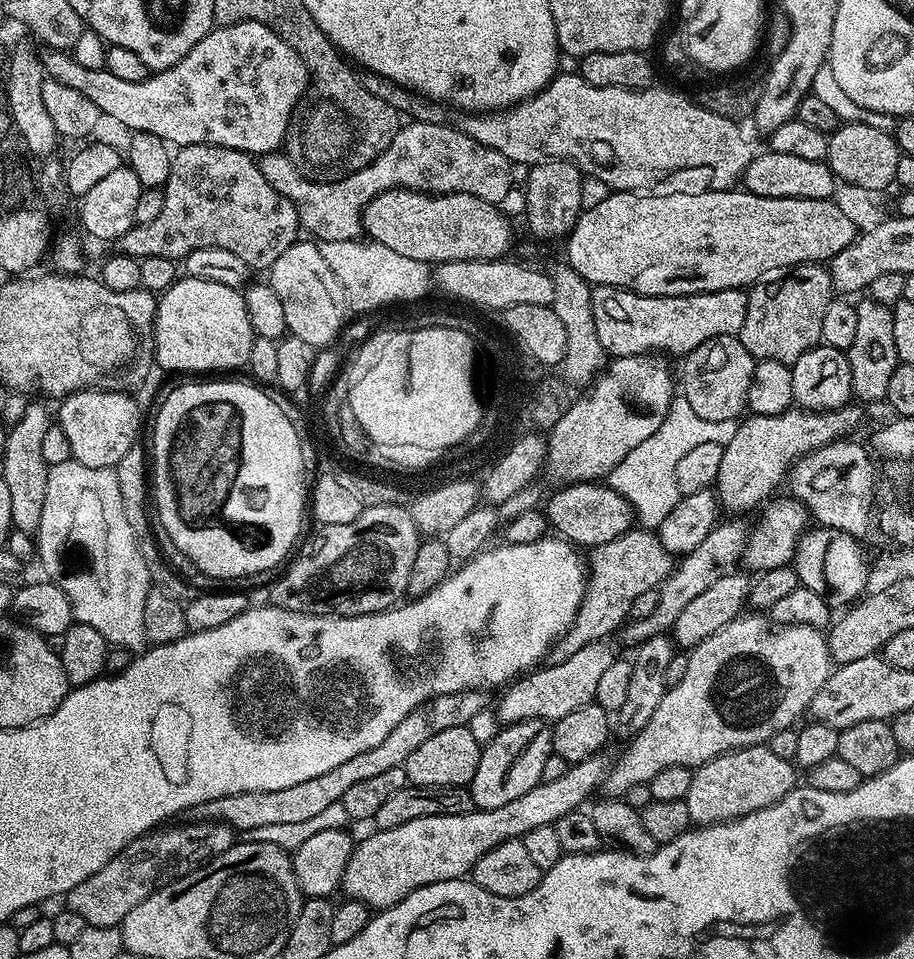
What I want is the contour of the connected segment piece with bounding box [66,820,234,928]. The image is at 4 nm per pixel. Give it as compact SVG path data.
M214 820L176 823L180 822L161 826L126 845L98 874L90 874L86 882L78 882L78 886L68 892L66 907L74 910L88 926L117 927L138 902L146 902L150 894L222 855L234 843L234 833L226 824Z

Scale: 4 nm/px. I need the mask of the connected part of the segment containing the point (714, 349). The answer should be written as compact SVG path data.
M739 336L710 338L683 357L684 369L678 372L679 391L699 417L712 422L736 420L745 415L748 407L750 378L754 378L756 361L750 350L742 346Z

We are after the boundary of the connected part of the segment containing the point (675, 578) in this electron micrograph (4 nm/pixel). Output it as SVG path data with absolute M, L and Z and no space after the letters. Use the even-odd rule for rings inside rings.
M725 519L716 525L713 532L706 534L706 539L700 545L694 546L694 550L679 557L673 571L659 584L658 606L654 610L654 614L650 614L650 618L641 620L629 619L623 625L622 635L624 634L625 638L629 640L629 645L635 646L641 644L646 638L665 635L674 626L674 622L678 622L678 614L682 614L682 609L692 599L698 598L698 594L702 594L702 590L710 590L713 582L718 582L718 578L733 571L741 563L744 547L747 546L750 535L750 524L744 520L747 519Z

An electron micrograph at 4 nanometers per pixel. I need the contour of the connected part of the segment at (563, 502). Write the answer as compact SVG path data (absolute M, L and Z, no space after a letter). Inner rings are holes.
M570 482L560 488L556 493L547 497L542 511L548 517L549 529L557 537L563 538L569 544L579 546L584 550L591 550L603 543L611 542L614 539L626 534L634 528L634 513L629 501L622 494L614 491L604 482Z

